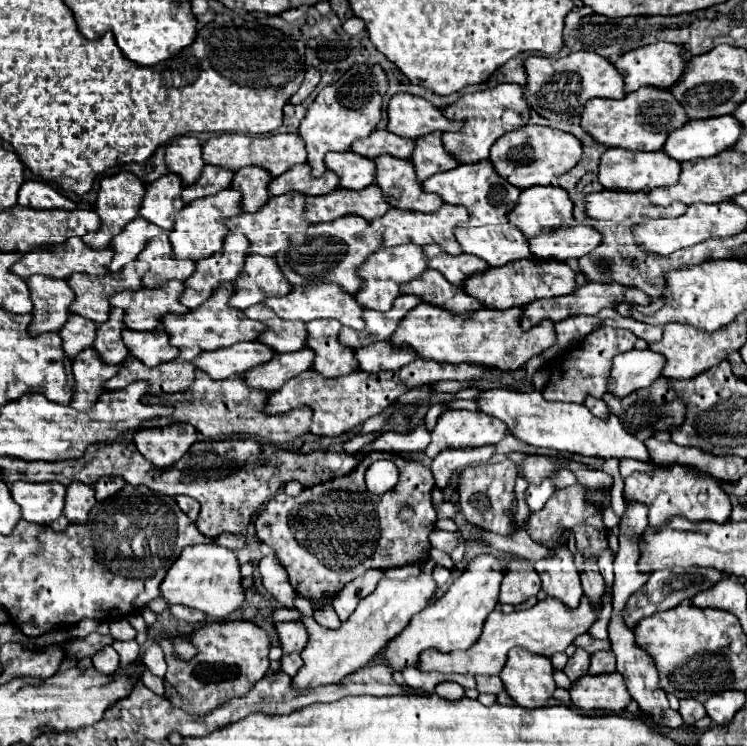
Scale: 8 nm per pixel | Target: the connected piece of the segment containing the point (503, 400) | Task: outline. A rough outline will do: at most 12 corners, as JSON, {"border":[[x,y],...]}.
{"border":[[485,388],[481,412],[533,446],[597,458],[651,458],[615,414]]}

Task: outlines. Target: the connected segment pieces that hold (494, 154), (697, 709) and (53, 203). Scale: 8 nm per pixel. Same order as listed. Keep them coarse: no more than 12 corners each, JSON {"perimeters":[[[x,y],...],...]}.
{"perimeters":[[[521,126],[491,150],[495,170],[525,190],[581,160],[581,142]],[[693,698],[681,700],[679,714],[687,724],[701,720],[705,706]],[[25,182],[19,206],[73,210],[77,204],[47,182]]]}

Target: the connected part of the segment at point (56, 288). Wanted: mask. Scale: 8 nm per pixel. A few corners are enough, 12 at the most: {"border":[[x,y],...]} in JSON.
{"border":[[27,278],[35,304],[29,334],[59,332],[75,292],[67,280]]}

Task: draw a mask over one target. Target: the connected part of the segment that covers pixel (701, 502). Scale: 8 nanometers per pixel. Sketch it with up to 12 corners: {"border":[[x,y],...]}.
{"border":[[685,466],[625,478],[625,502],[649,508],[649,526],[673,516],[729,520],[713,476]]}

